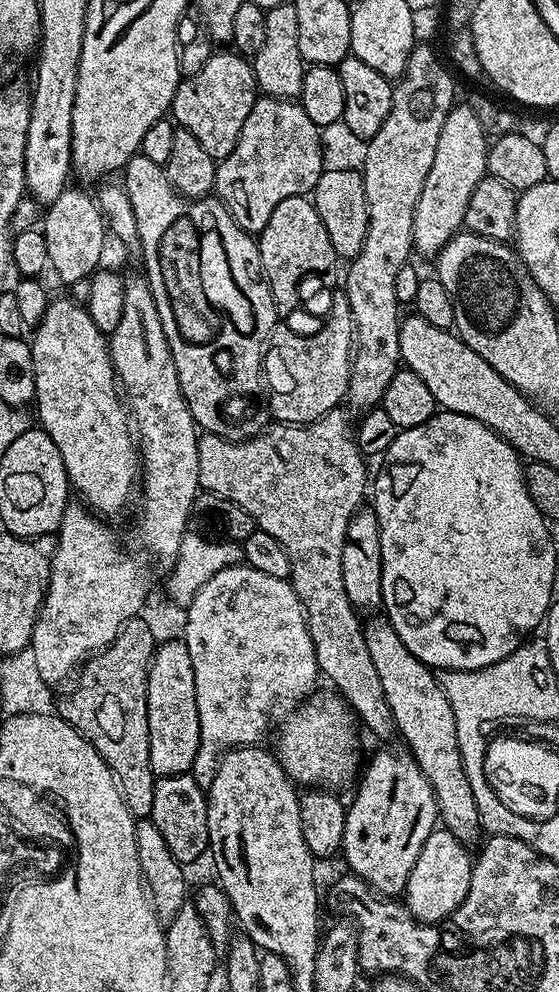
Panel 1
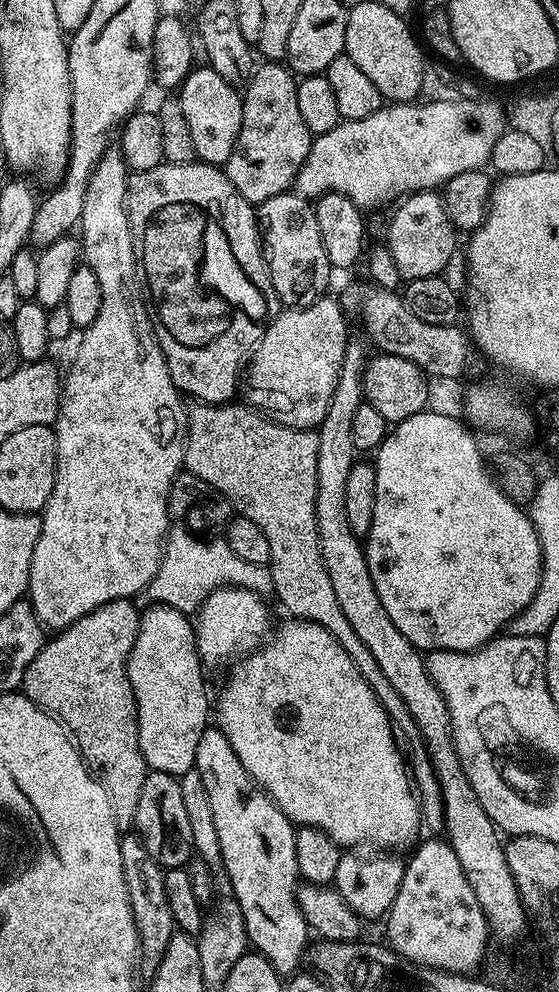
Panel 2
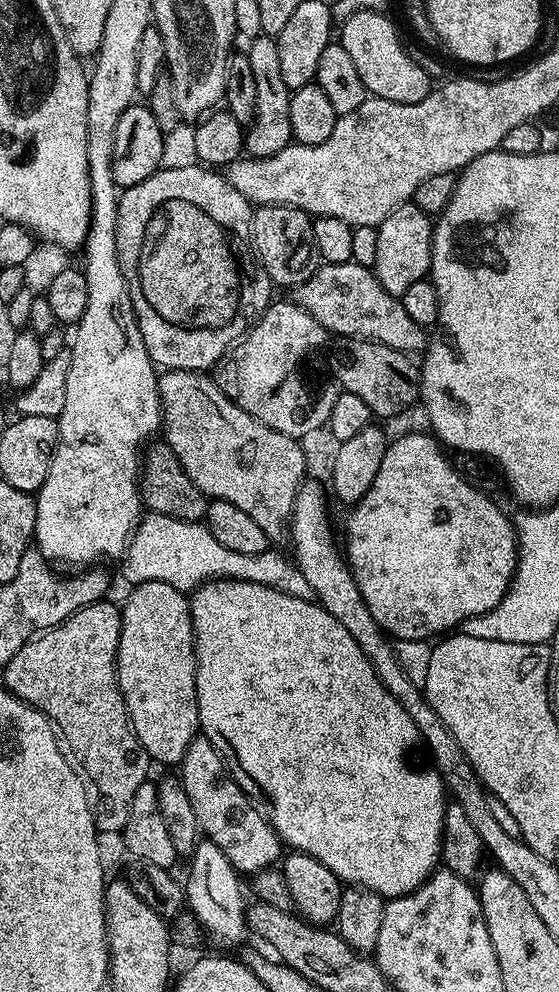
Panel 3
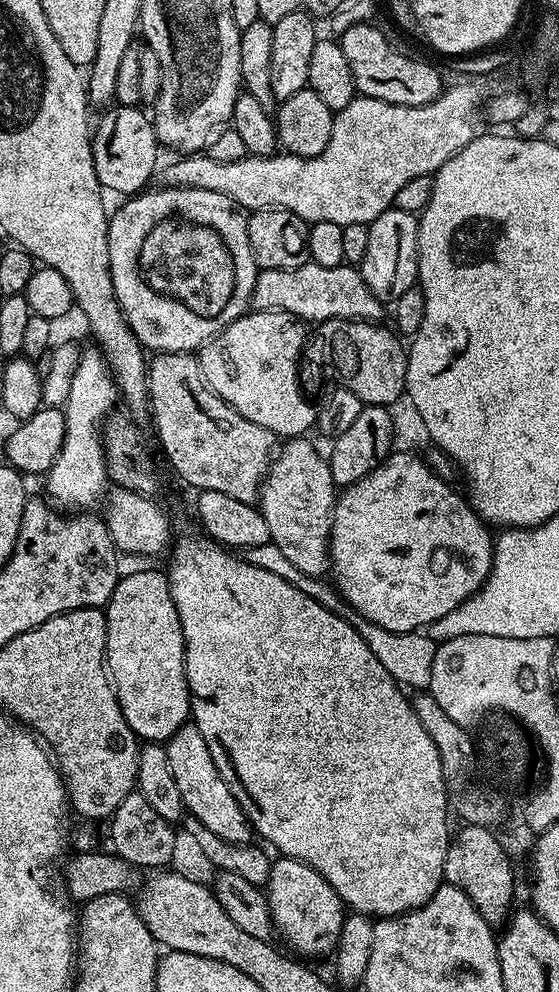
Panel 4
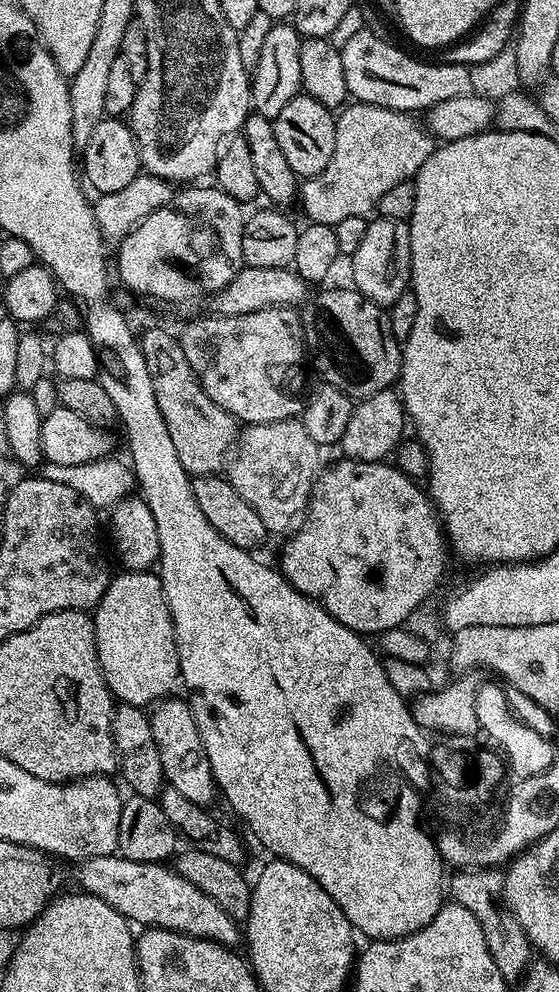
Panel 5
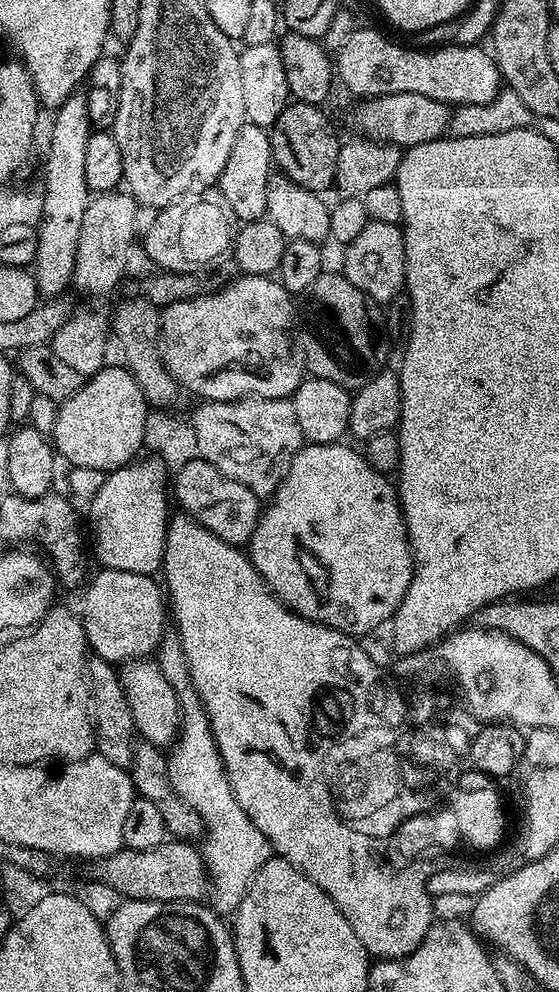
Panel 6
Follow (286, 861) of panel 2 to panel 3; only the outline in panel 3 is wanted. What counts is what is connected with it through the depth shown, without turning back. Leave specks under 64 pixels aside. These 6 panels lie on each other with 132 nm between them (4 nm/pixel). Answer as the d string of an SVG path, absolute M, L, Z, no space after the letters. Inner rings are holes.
M202 734L195 736L190 746L186 746L186 754L178 765L178 779L186 790L186 798L190 798L190 806L194 806L201 833L214 841L226 858L230 858L237 872L255 874L273 867L281 859L280 837L259 808L240 789L238 782L234 782L218 750Z

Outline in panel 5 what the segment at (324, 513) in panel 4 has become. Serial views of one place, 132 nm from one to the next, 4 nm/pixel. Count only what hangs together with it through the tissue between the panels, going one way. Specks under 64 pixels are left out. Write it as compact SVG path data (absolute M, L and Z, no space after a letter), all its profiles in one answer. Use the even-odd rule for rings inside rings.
M303 419L274 420L239 429L226 456L226 478L262 518L269 533L293 527L292 519L305 511L312 482L321 471L321 445L306 434ZM228 468L228 472L227 472ZM292 524L292 525L291 525Z

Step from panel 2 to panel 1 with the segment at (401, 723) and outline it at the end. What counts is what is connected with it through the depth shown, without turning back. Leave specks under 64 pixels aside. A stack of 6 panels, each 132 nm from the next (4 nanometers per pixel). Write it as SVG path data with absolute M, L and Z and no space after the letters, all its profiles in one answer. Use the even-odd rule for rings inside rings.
M337 406L331 408L322 418L318 418L309 424L281 424L272 422L265 427L264 431L252 436L249 440L227 440L221 436L213 436L204 434L197 439L198 446L198 474L200 475L200 487L206 493L213 492L213 497L229 500L234 502L242 510L246 510L246 514L250 514L250 518L254 518L257 529L271 534L277 542L282 542L282 550L286 550L286 558L290 560L290 583L294 594L298 594L298 598L302 602L302 610L306 618L306 626L310 630L310 642L314 642L314 654L316 661L320 667L320 676L328 679L333 684L335 691L339 693L345 704L354 713L357 721L361 725L364 724L377 736L378 739L384 740L380 742L388 742L391 736L397 735L396 723L392 717L390 710L390 702L386 702L386 694L382 690L382 682L378 678L378 670L374 666L374 661L370 658L370 650L366 650L366 638L364 637L364 624L358 615L357 609L353 608L350 598L346 598L346 586L342 586L342 546L346 542L346 526L350 522L350 518L354 518L356 511L365 503L364 495L370 492L370 472L368 476L368 468L366 457L360 451L360 447L356 444L354 435L353 421L348 421L349 413L343 407Z

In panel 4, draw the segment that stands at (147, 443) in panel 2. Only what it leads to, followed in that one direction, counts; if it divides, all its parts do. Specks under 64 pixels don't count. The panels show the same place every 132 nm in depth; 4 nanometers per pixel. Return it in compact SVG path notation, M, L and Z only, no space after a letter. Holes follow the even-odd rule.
M93 354L93 356L88 357L88 355L83 359L80 365L80 371L76 373L74 382L70 384L70 394L68 395L67 404L63 405L62 411L64 413L64 421L66 422L66 434L64 435L64 447L61 449L59 456L55 457L54 463L51 465L52 473L48 476L48 488L56 496L61 496L64 500L92 500L100 491L104 488L104 482L106 483L106 469L104 466L104 445L100 442L100 429L98 425L101 423L103 414L113 407L112 399L117 399L118 389L109 373L106 371L106 365L99 355Z

